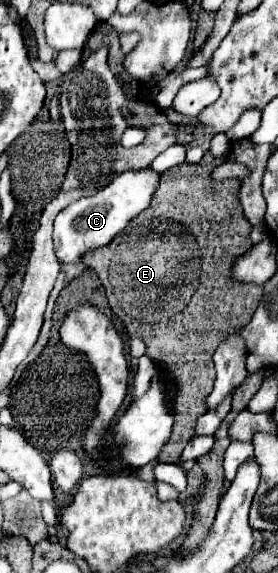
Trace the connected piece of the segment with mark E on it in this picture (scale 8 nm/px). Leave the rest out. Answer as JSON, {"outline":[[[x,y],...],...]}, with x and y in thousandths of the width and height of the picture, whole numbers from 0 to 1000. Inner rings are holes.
{"outline":[[[741,265],[719,286],[662,283],[597,297],[576,311],[576,328],[554,339],[547,356],[504,377],[489,377],[439,401],[439,408],[410,415],[403,426],[302,447],[302,461],[345,471],[367,489],[403,545],[446,562],[468,586],[496,586],[525,597],[525,618],[568,632],[590,660],[626,677],[633,736],[612,771],[568,796],[576,806],[626,810],[647,799],[662,778],[698,764],[705,733],[748,719],[741,695],[755,691],[777,663],[763,618],[813,586],[871,576],[892,565],[906,545],[942,524],[942,499],[906,503],[899,496],[835,496],[842,454],[878,447],[878,440],[892,440],[892,433],[914,426],[899,422],[906,394],[892,391],[856,349],[863,314],[755,314],[763,297],[791,286],[806,286],[806,276],[770,276],[755,265]]]}

